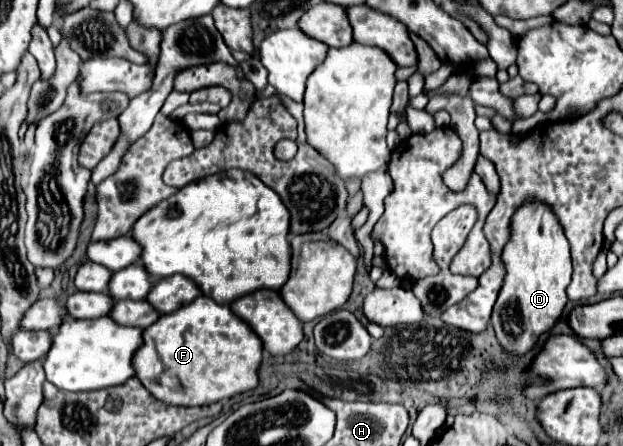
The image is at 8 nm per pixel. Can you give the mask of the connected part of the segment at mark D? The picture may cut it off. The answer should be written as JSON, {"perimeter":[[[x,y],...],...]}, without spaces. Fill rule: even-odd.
{"perimeter":[[[528,199],[518,207],[510,219],[510,239],[504,245],[502,263],[506,267],[506,275],[490,323],[500,345],[508,353],[520,355],[534,347],[540,333],[552,329],[568,301],[566,287],[572,275],[570,245],[554,209],[548,203]],[[506,327],[520,327],[520,333],[508,333]]]}

